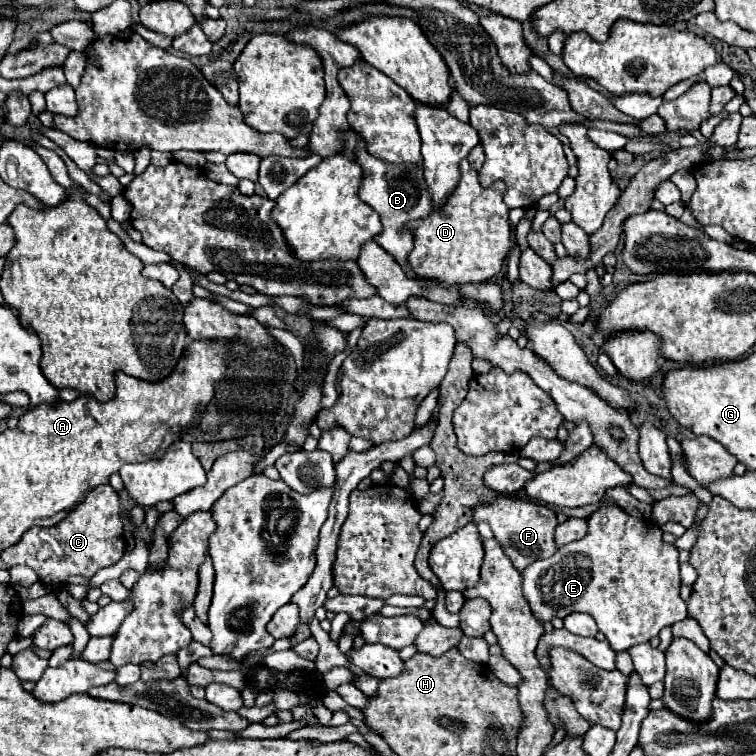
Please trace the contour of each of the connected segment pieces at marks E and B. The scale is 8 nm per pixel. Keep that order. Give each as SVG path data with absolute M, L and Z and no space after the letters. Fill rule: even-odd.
M601 504L601 508L587 520L587 524L589 532L585 540L569 542L551 558L537 560L533 566L523 570L523 590L533 616L539 622L565 618L573 612L587 612L595 618L599 632L605 634L609 646L615 652L621 652L635 644L649 642L661 632L661 628L673 626L687 616L687 604L679 596L679 550L673 544L663 542L659 526L631 518L627 512L621 512L621 508L611 508L611 504Z
M363 140L357 142L355 146L355 162L361 166L363 176L361 176L361 186L359 186L359 198L369 204L379 216L381 216L381 224L383 224L383 232L377 236L377 244L381 248L385 248L397 262L399 266L409 272L409 276L415 276L407 264L407 256L413 250L413 236L411 234L399 234L401 228L413 220L413 218L421 218L421 216L429 216L433 202L431 202L431 194L427 190L427 182L423 178L423 168L405 168L401 164L389 164L377 156L371 156L369 152L365 152L365 144Z

